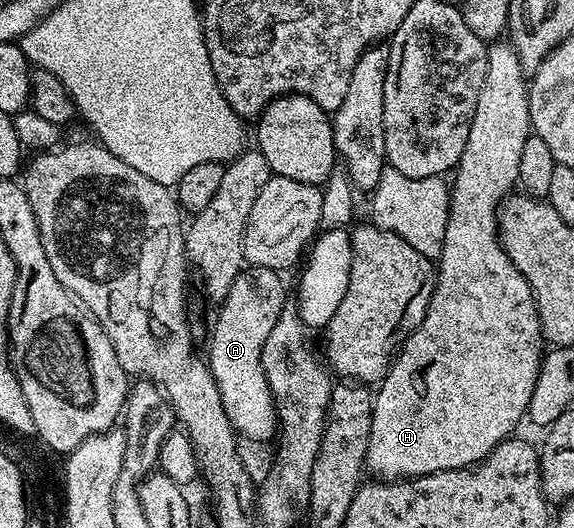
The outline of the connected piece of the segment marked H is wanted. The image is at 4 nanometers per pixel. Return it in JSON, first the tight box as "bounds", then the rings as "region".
{"bounds":[366,42,544,480],"region":[[[494,42],[488,48],[488,70],[486,81],[480,90],[480,98],[476,102],[476,110],[472,118],[472,126],[468,130],[468,142],[464,142],[464,154],[460,154],[458,167],[453,169],[452,183],[450,184],[450,213],[448,214],[448,226],[445,230],[445,240],[442,243],[442,253],[436,261],[436,279],[434,293],[430,299],[428,310],[424,314],[424,322],[411,334],[402,345],[399,353],[394,358],[386,376],[377,385],[373,393],[374,409],[370,419],[370,442],[366,451],[366,468],[374,471],[375,477],[387,480],[405,480],[416,476],[427,476],[433,472],[443,472],[453,468],[469,468],[482,463],[497,444],[511,435],[510,432],[527,415],[530,407],[530,399],[534,393],[534,387],[538,381],[538,372],[542,368],[544,355],[544,337],[542,335],[542,323],[538,317],[538,307],[534,301],[532,290],[516,270],[512,258],[508,256],[501,238],[498,237],[498,214],[503,200],[511,195],[512,189],[518,184],[518,171],[520,170],[520,154],[524,151],[524,142],[532,135],[530,127],[530,93],[528,91],[528,76],[522,71],[522,63],[516,54],[514,45],[509,42]]]}

